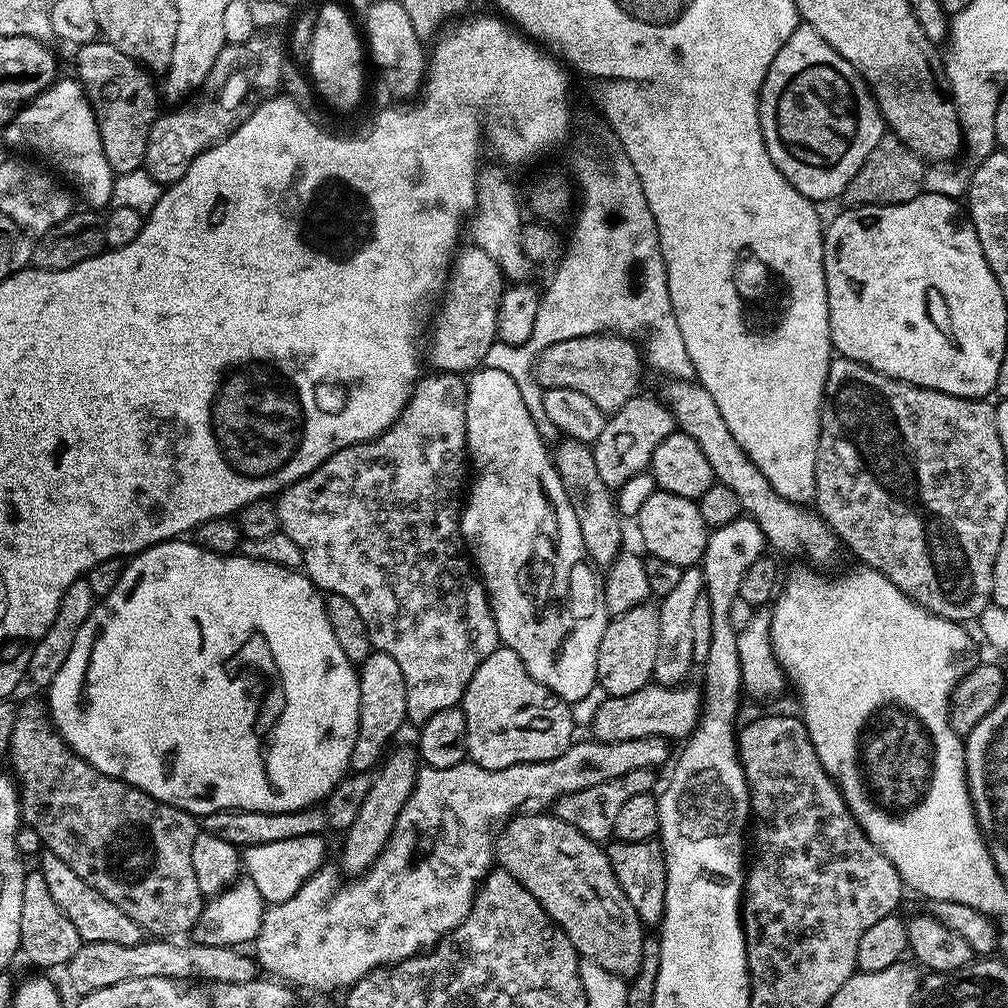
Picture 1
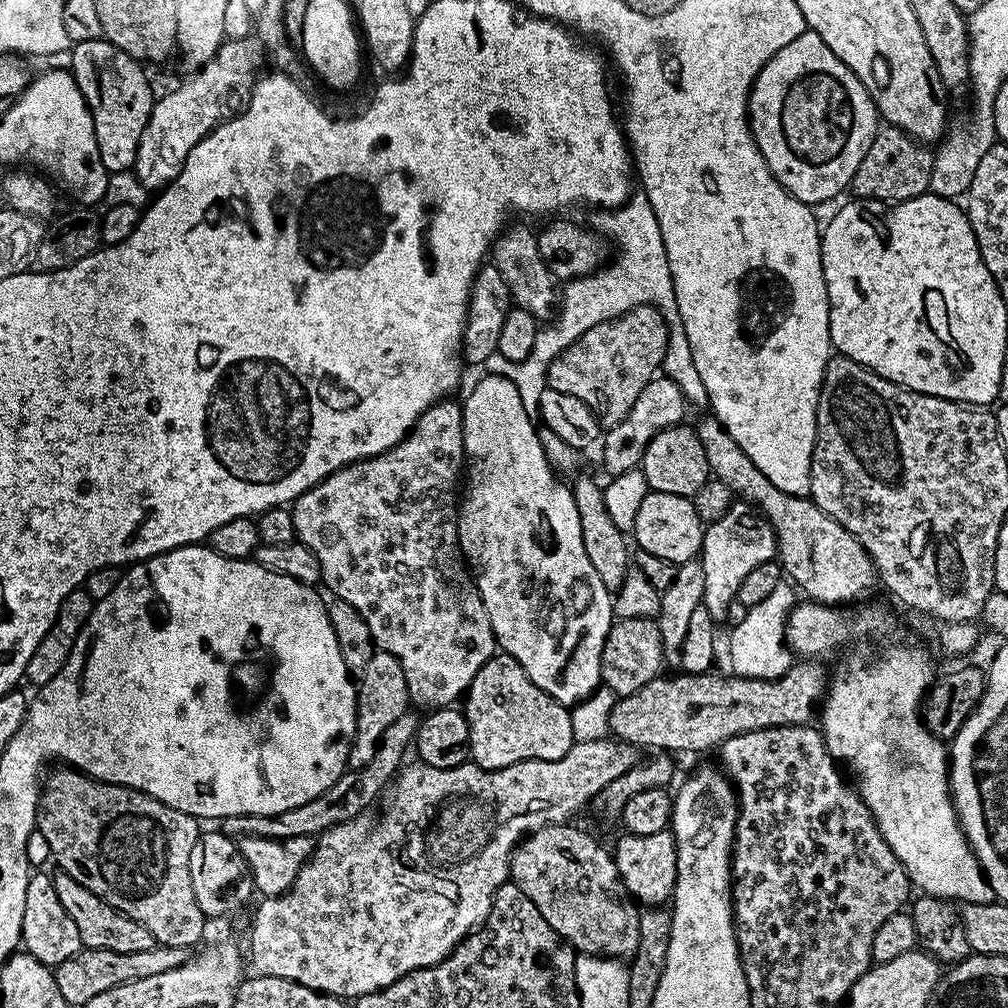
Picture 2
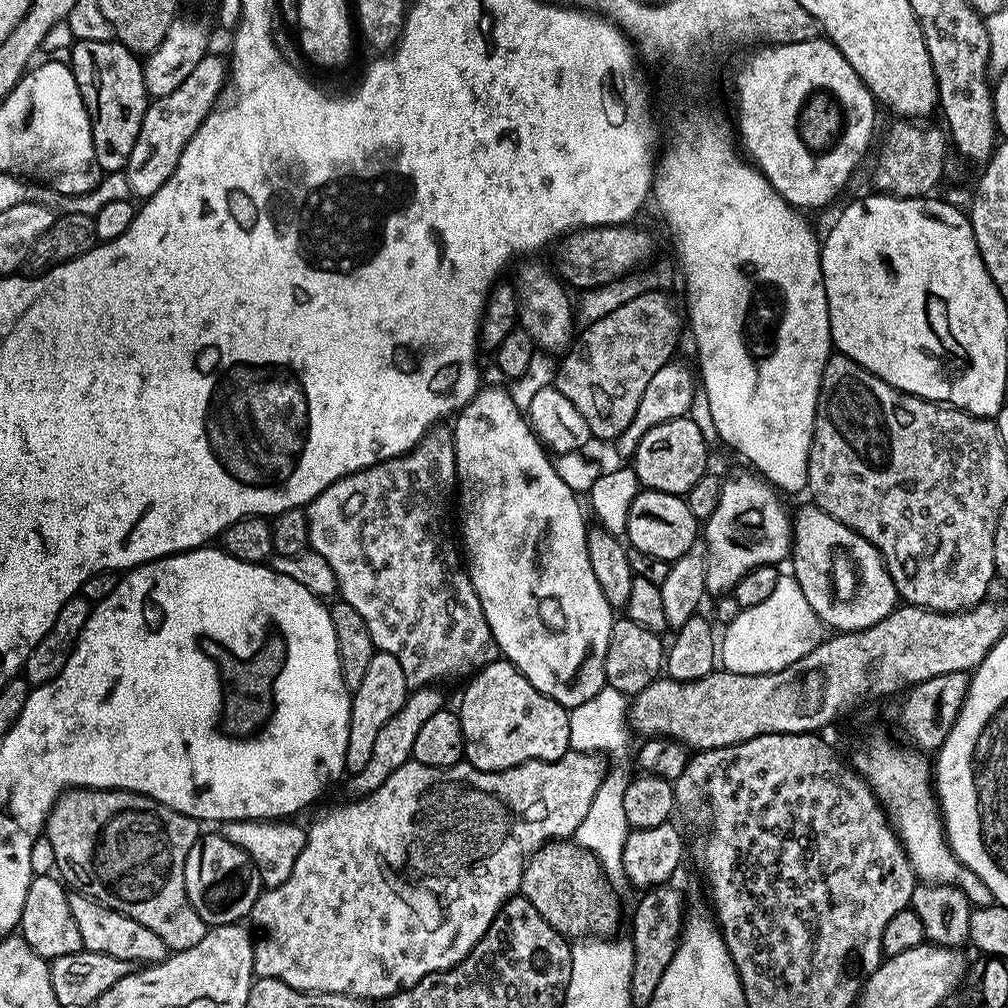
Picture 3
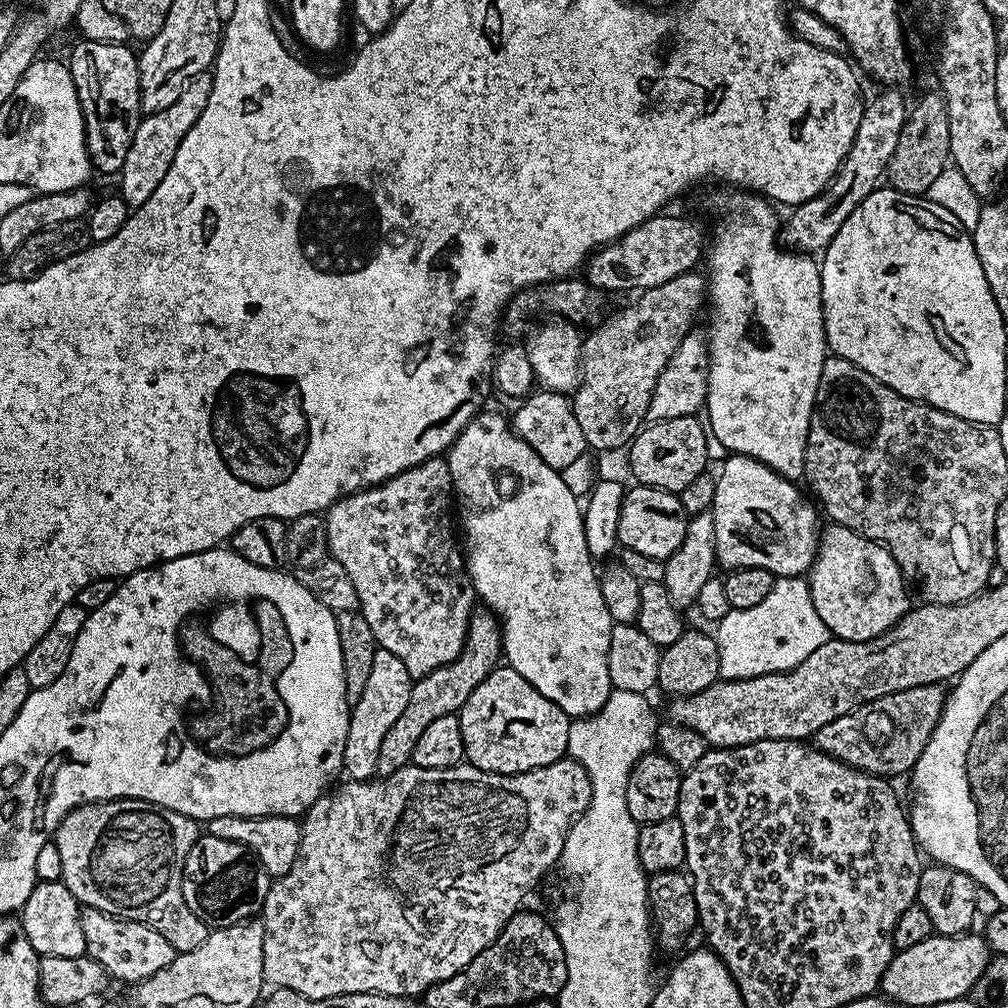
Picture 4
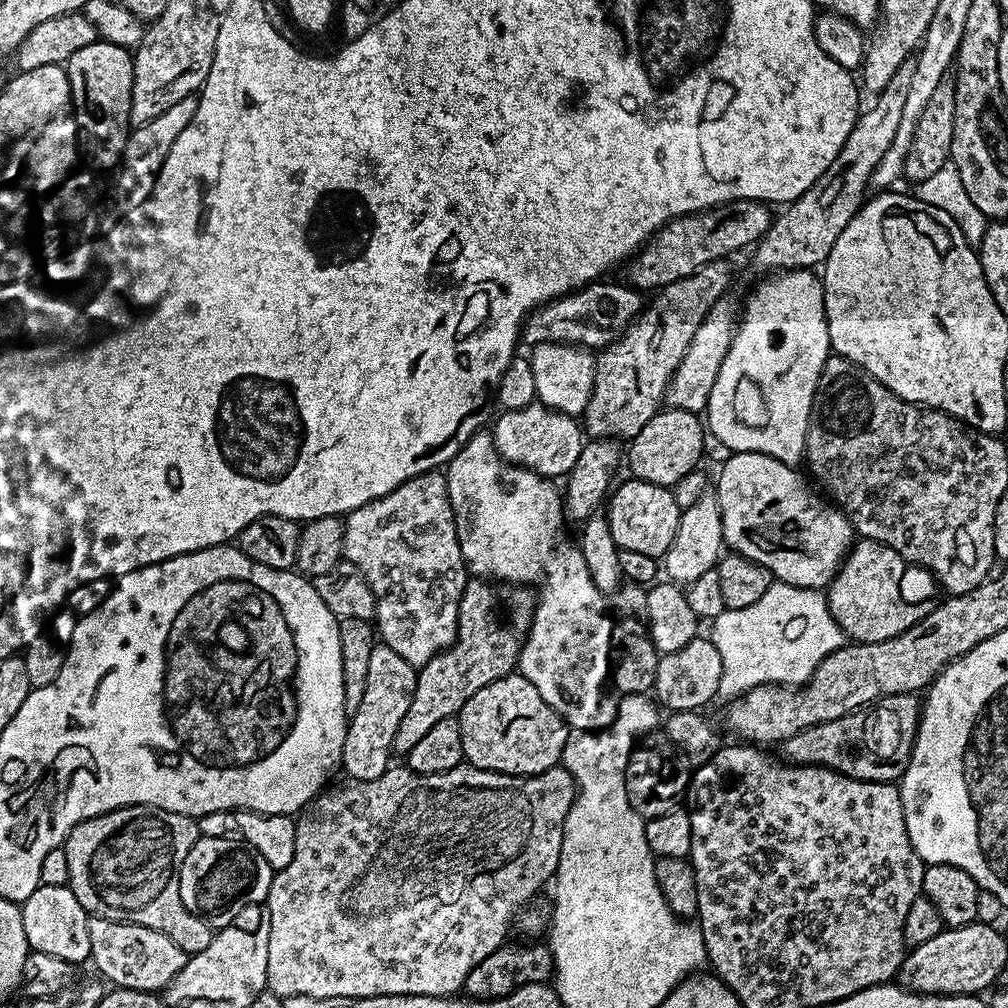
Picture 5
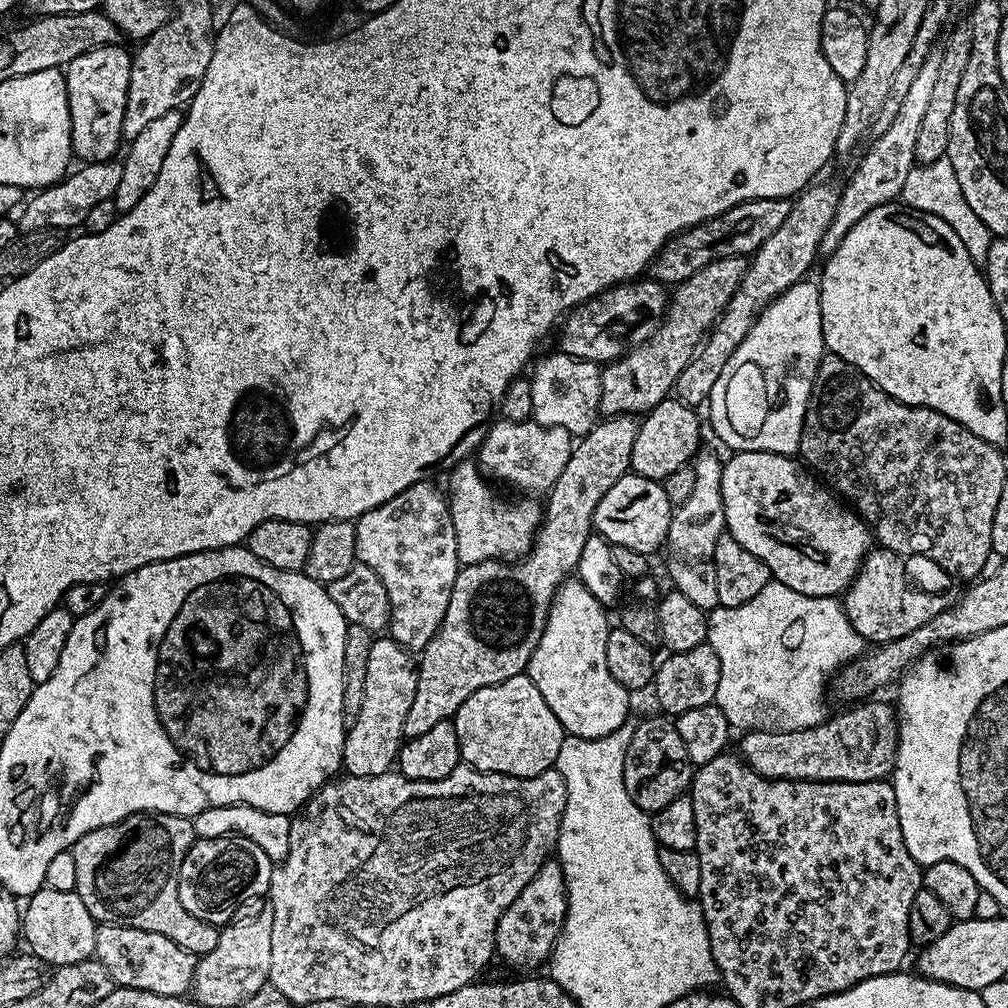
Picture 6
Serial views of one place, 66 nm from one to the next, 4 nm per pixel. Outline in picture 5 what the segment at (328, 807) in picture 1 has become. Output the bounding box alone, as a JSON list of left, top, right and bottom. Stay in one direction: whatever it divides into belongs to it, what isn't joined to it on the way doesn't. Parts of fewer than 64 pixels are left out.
[392,578,538,758]

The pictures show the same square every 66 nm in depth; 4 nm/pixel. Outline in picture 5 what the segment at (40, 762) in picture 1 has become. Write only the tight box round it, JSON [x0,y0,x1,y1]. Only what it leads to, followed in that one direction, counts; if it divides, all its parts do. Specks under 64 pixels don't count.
[62,804,214,952]

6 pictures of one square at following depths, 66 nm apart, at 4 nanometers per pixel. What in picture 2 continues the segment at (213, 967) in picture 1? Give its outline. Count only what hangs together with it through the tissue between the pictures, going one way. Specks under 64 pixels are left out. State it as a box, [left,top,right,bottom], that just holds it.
[54,944,189,1006]

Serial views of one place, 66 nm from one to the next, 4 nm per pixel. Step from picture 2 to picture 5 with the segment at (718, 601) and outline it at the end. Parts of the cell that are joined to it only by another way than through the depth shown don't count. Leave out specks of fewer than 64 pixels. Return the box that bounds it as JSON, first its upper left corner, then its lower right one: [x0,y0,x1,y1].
[714,452,854,590]

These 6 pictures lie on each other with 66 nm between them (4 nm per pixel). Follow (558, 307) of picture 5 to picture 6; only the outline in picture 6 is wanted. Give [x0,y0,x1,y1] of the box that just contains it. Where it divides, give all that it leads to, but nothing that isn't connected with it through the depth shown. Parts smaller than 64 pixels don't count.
[558,278,669,366]

